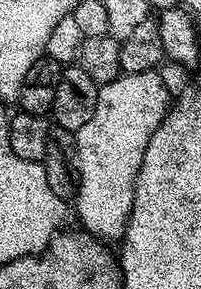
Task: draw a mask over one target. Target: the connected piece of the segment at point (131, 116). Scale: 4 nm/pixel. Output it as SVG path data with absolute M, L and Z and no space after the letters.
M157 69L136 72L135 74L121 73L116 80L103 82L99 85L96 96L96 112L84 128L76 131L78 143L78 218L81 227L103 240L121 239L126 232L126 225L134 207L134 189L140 172L140 164L144 160L144 148L148 148L148 140L152 140L152 132L160 128L164 116L172 105L172 95L164 88L164 80Z

